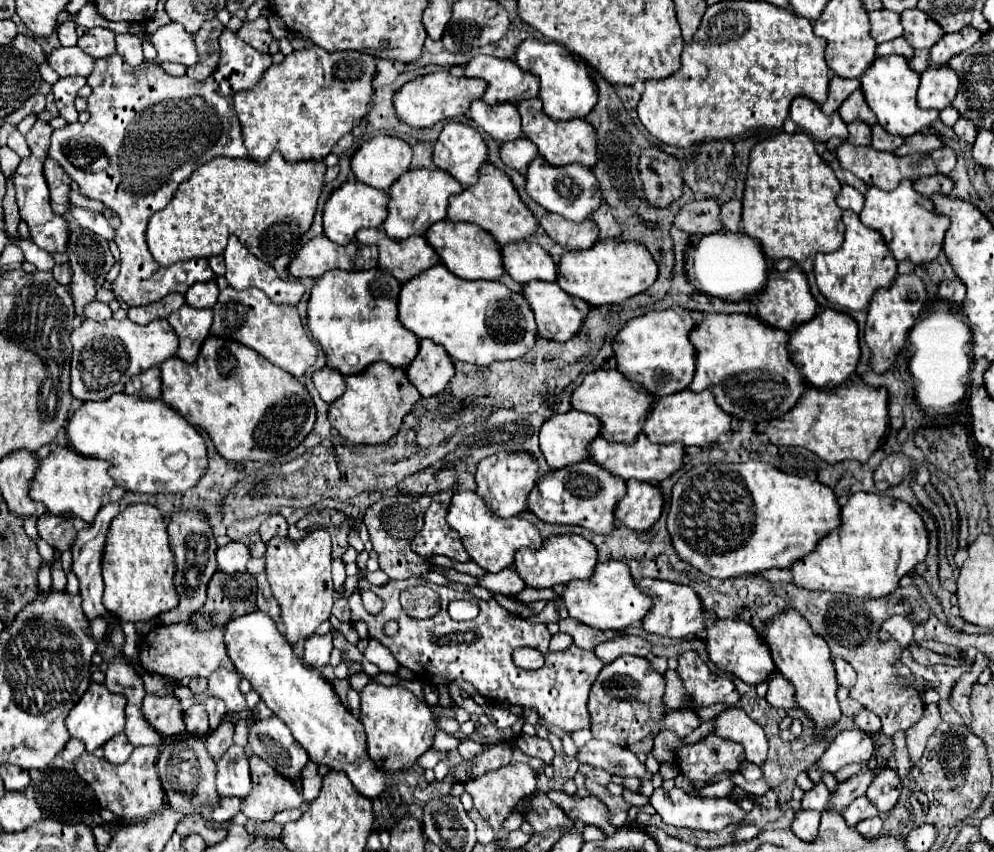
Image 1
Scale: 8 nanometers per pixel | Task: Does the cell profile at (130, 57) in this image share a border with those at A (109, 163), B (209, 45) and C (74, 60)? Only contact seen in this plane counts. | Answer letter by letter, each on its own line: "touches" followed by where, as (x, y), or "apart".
A: touches (126, 62)
B: apart
C: apart

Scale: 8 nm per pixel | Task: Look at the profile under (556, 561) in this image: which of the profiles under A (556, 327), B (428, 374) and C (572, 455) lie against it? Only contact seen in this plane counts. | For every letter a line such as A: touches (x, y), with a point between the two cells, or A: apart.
A: apart
B: apart
C: apart

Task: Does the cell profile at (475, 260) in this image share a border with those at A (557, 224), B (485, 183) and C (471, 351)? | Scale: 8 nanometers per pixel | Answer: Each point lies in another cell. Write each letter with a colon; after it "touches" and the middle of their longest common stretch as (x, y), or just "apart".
A: apart
B: touches (479, 226)
C: touches (464, 278)

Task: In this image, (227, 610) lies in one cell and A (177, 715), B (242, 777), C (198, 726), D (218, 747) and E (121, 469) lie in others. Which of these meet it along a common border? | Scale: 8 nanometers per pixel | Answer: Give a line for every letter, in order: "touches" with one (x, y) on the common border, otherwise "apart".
A: apart
B: apart
C: apart
D: apart
E: apart

